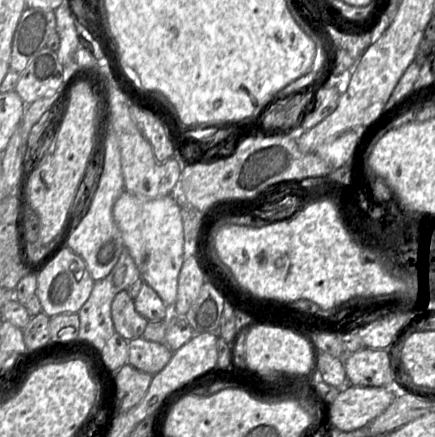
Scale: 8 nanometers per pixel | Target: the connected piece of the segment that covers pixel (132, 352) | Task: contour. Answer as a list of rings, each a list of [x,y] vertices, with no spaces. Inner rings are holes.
[[[138,337],[128,341],[128,364],[150,375],[159,373],[171,360],[173,352],[165,343]]]

